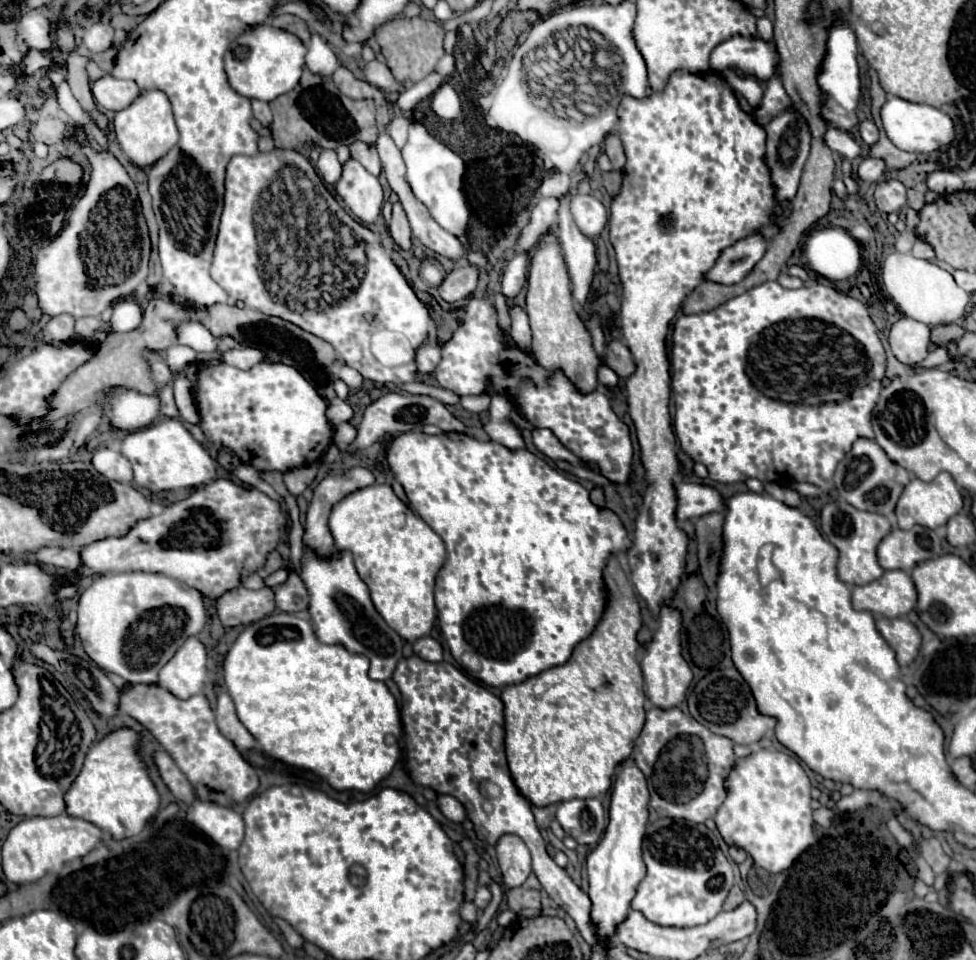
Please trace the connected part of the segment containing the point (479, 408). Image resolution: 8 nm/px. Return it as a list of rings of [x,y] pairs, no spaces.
[[[484,392],[484,394],[478,394],[478,396],[464,396],[464,398],[462,398],[462,406],[464,406],[468,412],[480,414],[480,412],[488,410],[488,406],[490,406],[490,396],[488,396],[486,392]]]

